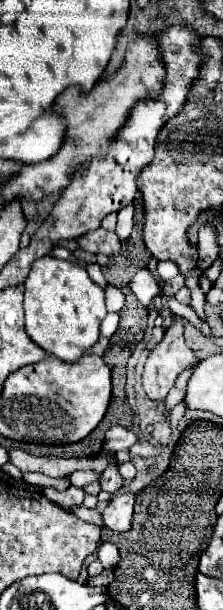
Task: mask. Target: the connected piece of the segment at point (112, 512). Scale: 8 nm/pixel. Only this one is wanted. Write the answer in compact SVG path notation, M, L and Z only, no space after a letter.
M125 492L125 494L115 496L103 512L105 526L111 530L117 530L117 532L127 532L131 526L133 506L135 506L135 494Z

